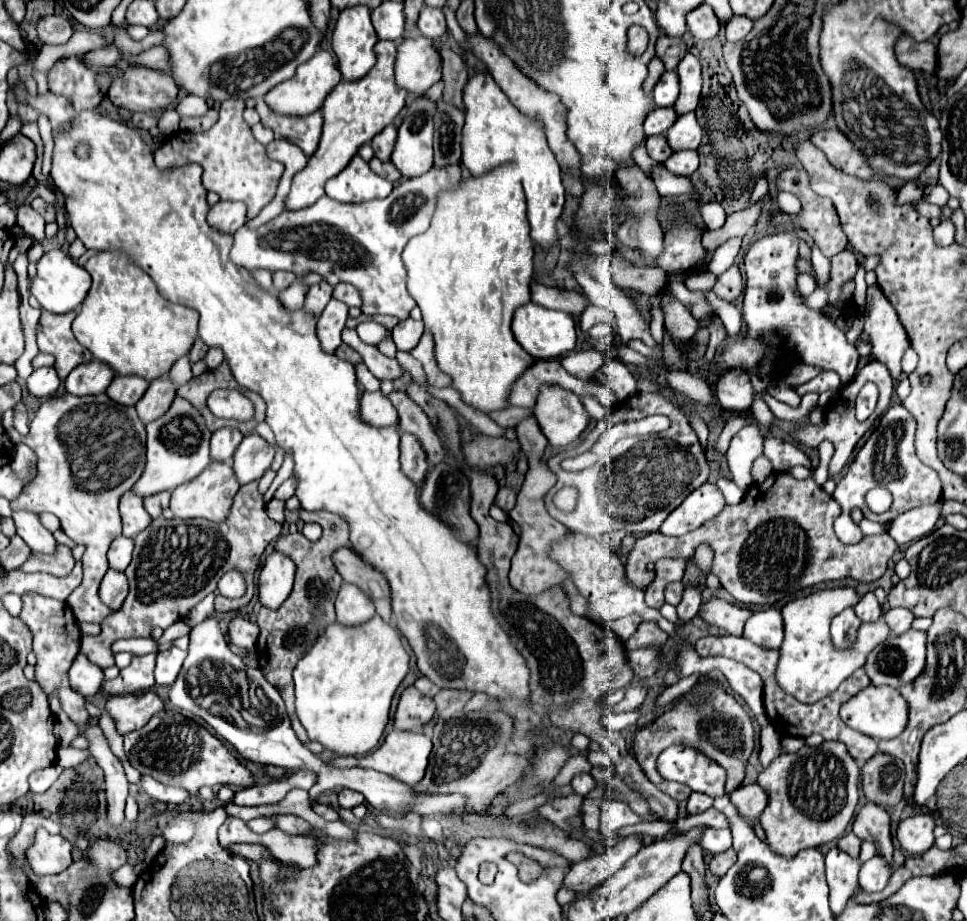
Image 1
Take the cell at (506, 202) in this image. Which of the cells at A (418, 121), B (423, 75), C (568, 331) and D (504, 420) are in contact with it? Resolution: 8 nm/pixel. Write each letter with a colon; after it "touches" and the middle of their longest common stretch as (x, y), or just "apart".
A: apart
B: apart
C: touches (514, 335)
D: touches (499, 411)

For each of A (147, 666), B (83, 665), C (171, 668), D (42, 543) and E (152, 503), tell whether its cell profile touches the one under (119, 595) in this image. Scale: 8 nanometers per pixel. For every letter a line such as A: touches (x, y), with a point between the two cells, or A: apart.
A: apart
B: apart
C: apart
D: apart
E: apart

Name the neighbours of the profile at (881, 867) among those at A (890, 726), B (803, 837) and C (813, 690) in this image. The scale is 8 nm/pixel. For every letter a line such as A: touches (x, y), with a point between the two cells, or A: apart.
A: apart
B: apart
C: apart

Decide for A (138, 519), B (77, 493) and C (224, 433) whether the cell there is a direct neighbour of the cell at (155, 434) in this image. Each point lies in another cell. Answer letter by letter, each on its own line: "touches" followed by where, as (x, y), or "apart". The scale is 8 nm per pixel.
A: touches (137, 493)
B: touches (145, 457)
C: touches (209, 447)

